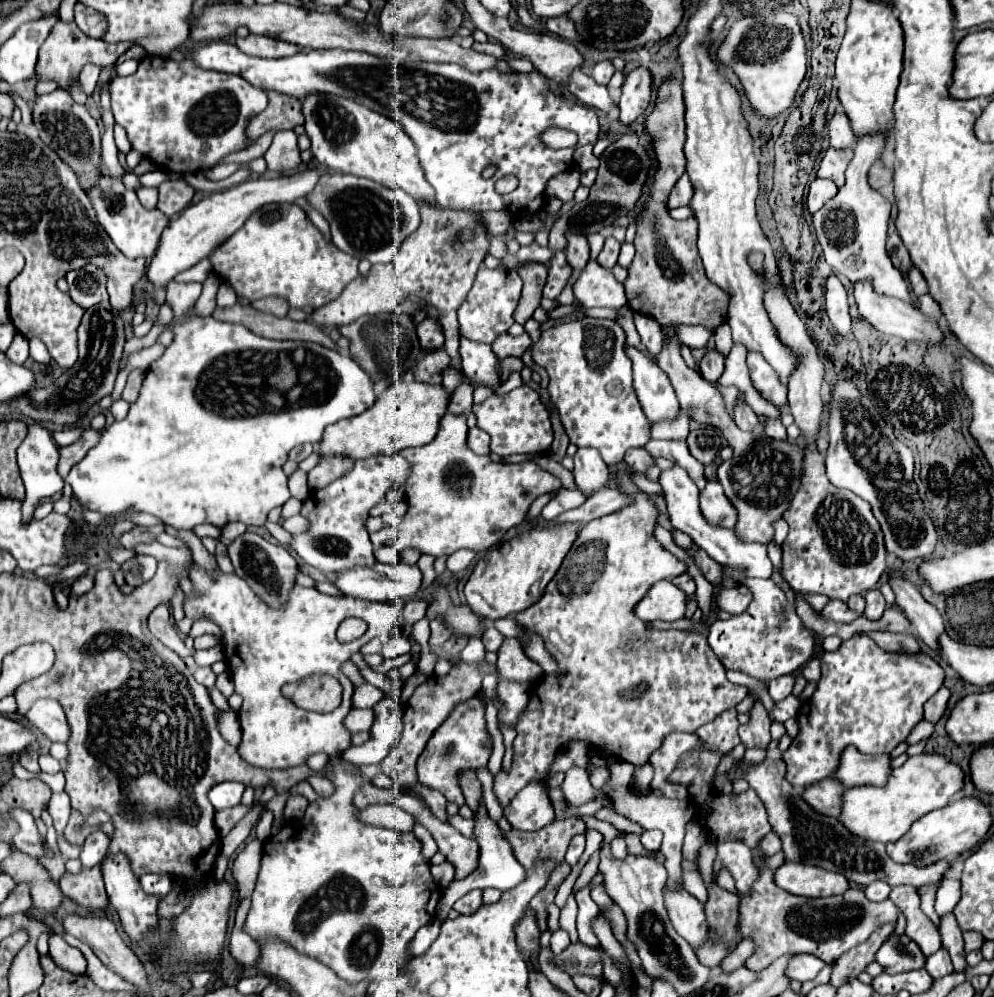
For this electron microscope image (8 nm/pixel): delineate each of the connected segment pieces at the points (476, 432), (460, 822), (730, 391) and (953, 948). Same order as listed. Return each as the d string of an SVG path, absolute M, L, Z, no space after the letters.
M472 428L468 432L468 448L474 454L490 454L490 436L480 428Z
M450 816L448 818L448 822L460 832L460 834L464 834L466 838L474 838L474 834L472 834L472 828L474 828L474 820L464 820L462 816Z
M714 382L712 384L720 394L722 394L722 398L724 398L724 402L726 402L726 410L728 410L729 415L733 418L733 404L734 400L736 400L736 396L740 394L740 390L736 388L736 386L720 386L718 382Z
M952 914L944 916L940 920L940 934L942 934L942 946L950 952L952 964L958 972L966 974L966 950L964 950L964 940L962 940L962 932L958 928L958 922L954 920Z

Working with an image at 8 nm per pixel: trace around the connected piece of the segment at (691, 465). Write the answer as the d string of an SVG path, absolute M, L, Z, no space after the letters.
M650 440L646 444L646 450L656 456L656 458L668 458L670 462L674 462L676 466L684 468L688 472L688 476L694 480L694 484L698 486L698 490L704 490L706 486L706 478L704 478L704 466L700 466L700 462L696 462L696 458L692 458L686 442L674 442L674 440Z

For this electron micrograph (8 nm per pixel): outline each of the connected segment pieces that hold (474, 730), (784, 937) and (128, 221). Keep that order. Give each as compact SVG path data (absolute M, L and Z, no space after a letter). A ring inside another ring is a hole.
M470 698L468 702L462 702L448 718L446 722L432 734L428 740L424 752L418 758L418 780L426 786L432 786L440 794L444 794L446 800L456 802L462 806L462 790L458 786L458 772L464 768L476 770L478 766L486 766L490 752L482 752L480 742L488 736L486 720L484 720L484 706L478 698Z
M760 868L760 876L752 884L750 892L742 896L734 888L734 880L726 870L718 872L718 884L730 892L734 892L740 898L738 904L738 926L742 938L750 938L756 948L752 956L744 960L744 966L750 970L764 970L770 966L778 956L786 954L796 954L796 952L806 952L814 954L826 964L834 964L834 960L844 954L846 950L858 946L864 942L874 928L886 924L886 922L896 922L898 920L898 908L892 900L884 902L868 902L864 898L864 890L860 886L850 886L844 894L840 896L830 896L830 898L800 898L794 894L788 894L784 890L778 890L772 882L772 870Z
M102 178L98 182L98 186L92 188L90 200L94 204L98 222L104 226L104 230L108 232L108 236L112 238L116 248L126 258L146 258L146 260L152 258L152 254L156 252L156 246L158 246L160 232L164 230L164 226L168 226L168 220L164 214L160 214L160 210L146 210L138 202L136 192L124 190L122 184L114 182L110 178Z

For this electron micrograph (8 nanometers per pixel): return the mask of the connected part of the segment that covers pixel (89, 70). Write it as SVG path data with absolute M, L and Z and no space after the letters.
M86 64L86 66L82 68L82 72L80 72L80 82L82 82L86 94L92 94L92 90L94 90L94 86L96 86L96 82L98 82L98 74L100 74L100 68L94 66L94 64Z

